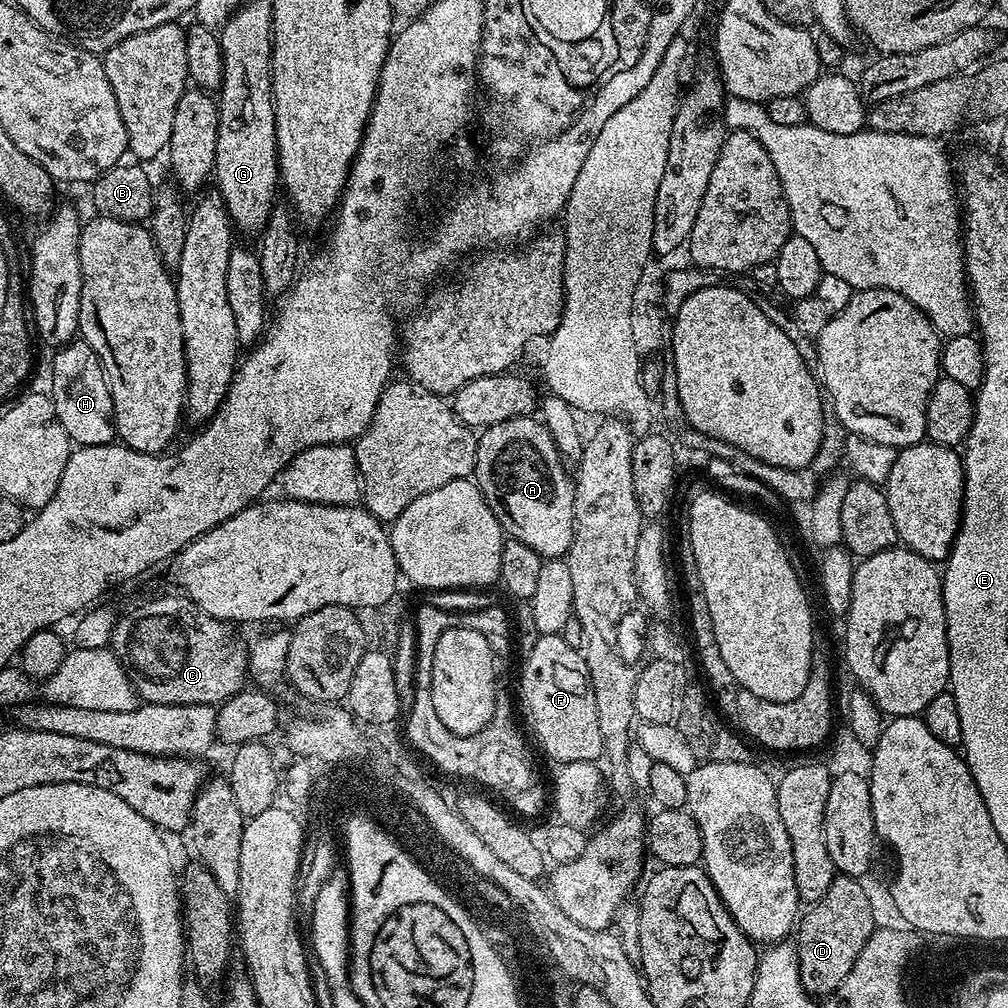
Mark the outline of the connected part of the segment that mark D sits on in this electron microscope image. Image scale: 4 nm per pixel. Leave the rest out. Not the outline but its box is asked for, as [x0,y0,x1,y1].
[794,874,878,998]

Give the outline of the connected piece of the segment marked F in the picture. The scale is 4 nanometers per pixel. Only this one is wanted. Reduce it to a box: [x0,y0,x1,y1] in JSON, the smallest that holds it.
[518,634,604,766]

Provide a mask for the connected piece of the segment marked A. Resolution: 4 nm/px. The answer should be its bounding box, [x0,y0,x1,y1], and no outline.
[474,416,575,558]

